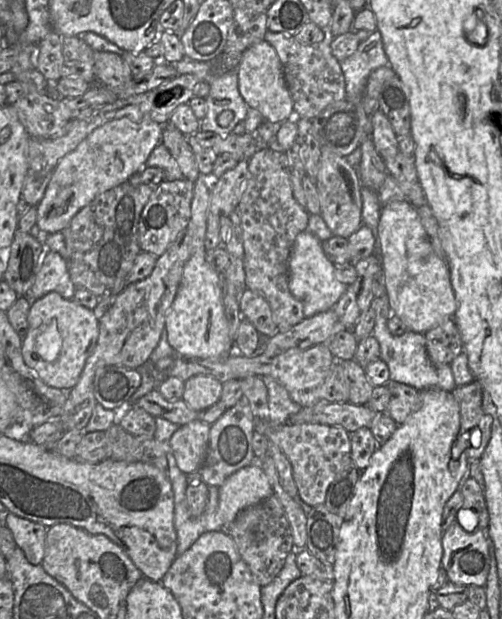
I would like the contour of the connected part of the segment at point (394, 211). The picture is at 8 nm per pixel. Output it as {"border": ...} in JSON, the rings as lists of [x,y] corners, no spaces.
{"border":[[[392,201],[382,206],[378,234],[380,260],[391,314],[397,315],[408,331],[421,334],[437,327],[445,319],[453,318],[457,310],[457,301],[451,285],[449,268],[447,262],[435,253],[421,223],[417,208],[408,201]]]}

